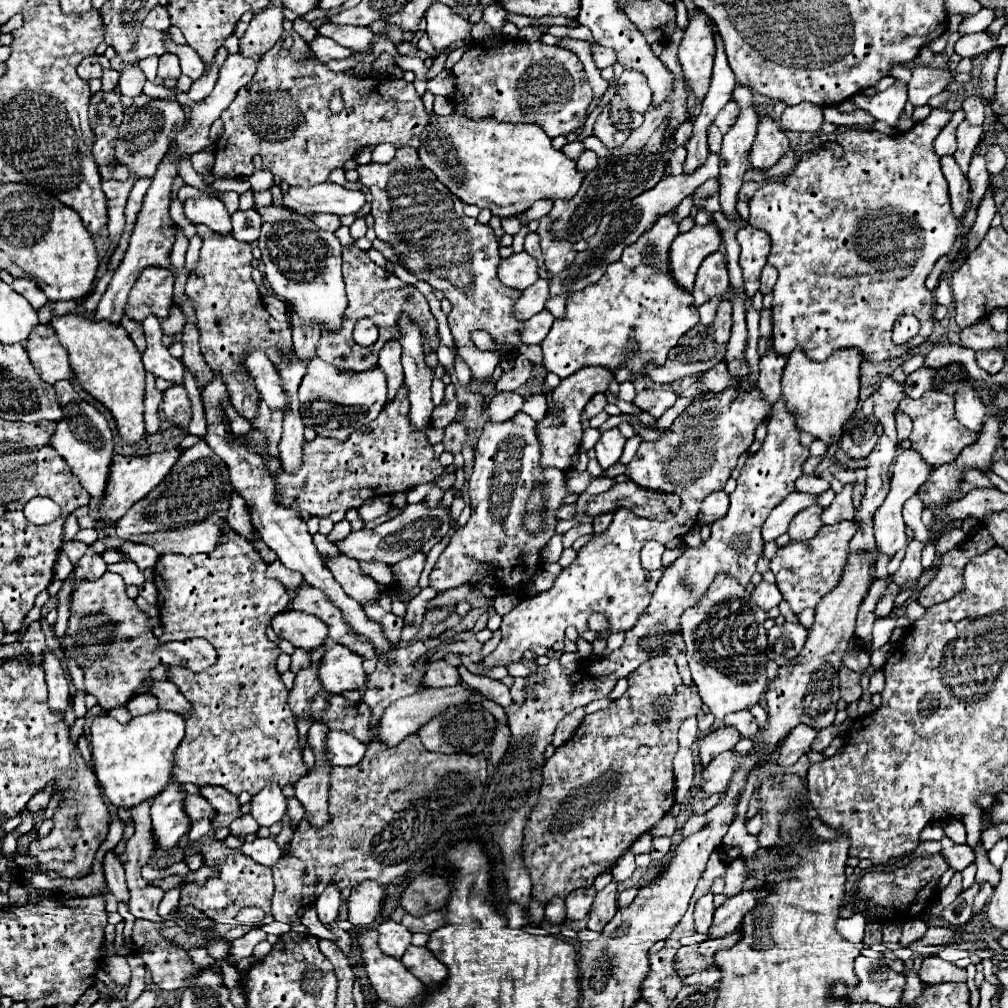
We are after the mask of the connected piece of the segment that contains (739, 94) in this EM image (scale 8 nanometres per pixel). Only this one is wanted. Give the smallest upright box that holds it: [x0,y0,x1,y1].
[720,84,760,218]

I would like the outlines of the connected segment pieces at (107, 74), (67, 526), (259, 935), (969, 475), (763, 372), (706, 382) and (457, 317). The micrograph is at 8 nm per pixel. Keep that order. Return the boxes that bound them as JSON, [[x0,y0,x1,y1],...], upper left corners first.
[[102,68,120,92],[64,514,80,540],[230,928,266,962],[964,470,992,486],[756,352,786,406],[700,362,736,392],[356,146,524,382]]

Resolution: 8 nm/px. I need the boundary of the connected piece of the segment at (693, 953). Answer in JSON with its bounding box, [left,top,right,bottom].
[676,930,740,986]

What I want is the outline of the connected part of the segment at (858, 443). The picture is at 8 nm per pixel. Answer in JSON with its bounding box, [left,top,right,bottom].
[840,414,878,460]

